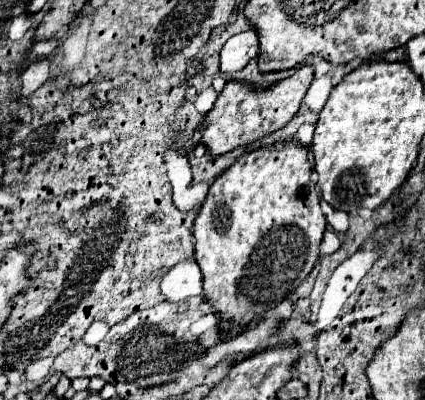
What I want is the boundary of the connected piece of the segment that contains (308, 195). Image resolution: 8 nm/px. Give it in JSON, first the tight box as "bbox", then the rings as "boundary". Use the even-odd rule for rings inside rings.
{"bbox":[194,141,326,325],"boundary":[[[296,141],[250,151],[216,177],[208,189],[198,217],[194,219],[196,261],[204,275],[204,299],[214,305],[214,311],[224,323],[236,321],[246,325],[256,315],[276,307],[308,277],[318,261],[318,247],[326,229],[326,217],[320,209],[316,187],[310,181],[312,165],[306,155],[308,147]]]}

